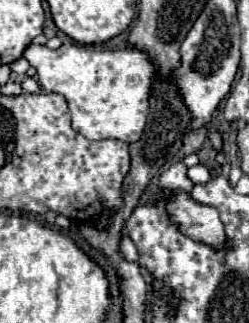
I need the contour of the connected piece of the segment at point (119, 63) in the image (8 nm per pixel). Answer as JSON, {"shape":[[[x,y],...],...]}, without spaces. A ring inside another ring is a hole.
{"shape":[[[78,43],[62,45],[58,49],[48,49],[44,45],[28,45],[22,57],[36,69],[38,81],[44,91],[60,93],[72,113],[72,127],[80,135],[88,139],[118,139],[124,143],[134,143],[140,139],[146,127],[148,115],[148,97],[150,97],[150,83],[154,77],[156,67],[148,61],[148,55],[138,49],[116,49],[116,51],[102,51],[98,45],[84,47]]]}

